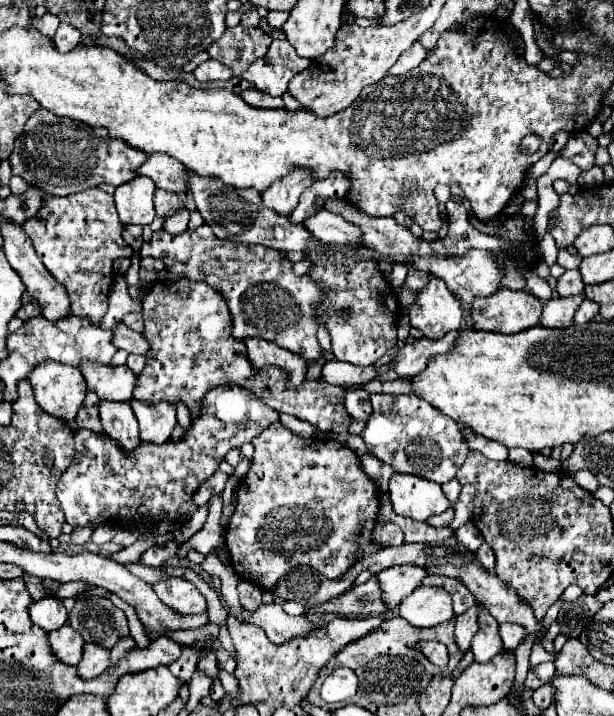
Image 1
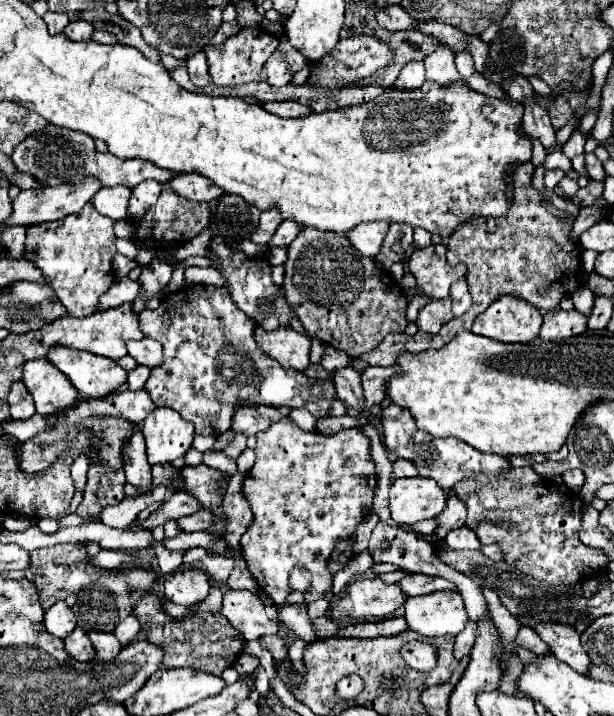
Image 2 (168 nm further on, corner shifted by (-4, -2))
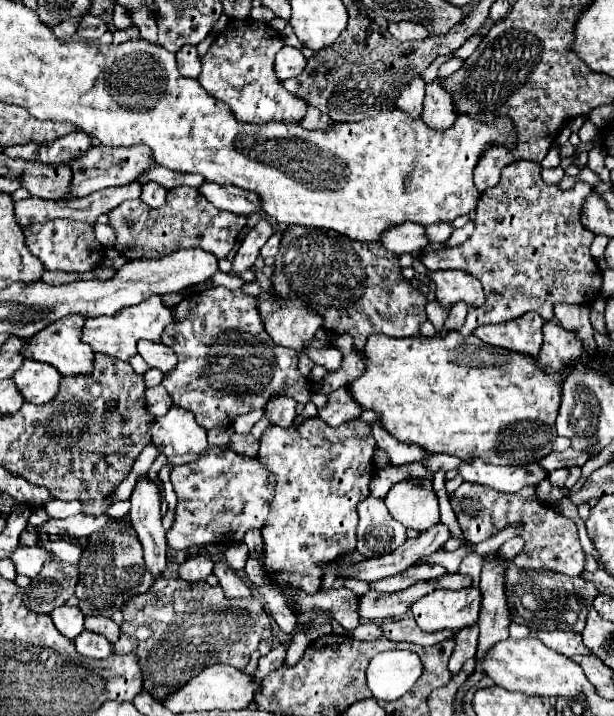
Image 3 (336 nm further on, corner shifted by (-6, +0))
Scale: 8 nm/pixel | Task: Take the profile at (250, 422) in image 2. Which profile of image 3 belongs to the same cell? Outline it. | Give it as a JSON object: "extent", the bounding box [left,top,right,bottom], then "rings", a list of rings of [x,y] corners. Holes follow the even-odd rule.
{"extent":[266,396,296,428],"rings":[[[274,396],[268,402],[266,412],[270,416],[270,424],[288,428],[288,426],[292,426],[292,422],[296,418],[296,400],[290,396]]]}

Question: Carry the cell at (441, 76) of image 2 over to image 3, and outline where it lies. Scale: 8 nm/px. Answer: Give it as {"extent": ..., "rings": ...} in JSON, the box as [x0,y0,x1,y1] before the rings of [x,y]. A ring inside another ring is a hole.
{"extent":[422,78,456,130],"rings":[[[436,78],[432,84],[426,86],[422,120],[430,130],[446,130],[456,120],[456,112],[454,108],[450,108],[450,96],[442,92],[440,78]]]}

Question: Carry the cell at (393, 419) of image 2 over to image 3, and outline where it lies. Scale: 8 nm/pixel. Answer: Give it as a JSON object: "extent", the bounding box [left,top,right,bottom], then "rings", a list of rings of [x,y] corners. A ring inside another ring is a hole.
{"extent":[458,460,548,494],"rings":[[[474,460],[474,464],[464,462],[458,474],[466,482],[482,484],[506,494],[516,494],[526,486],[538,486],[548,476],[548,472],[538,464],[510,468],[510,466],[492,466],[492,464],[488,466],[482,464],[482,460]]]}

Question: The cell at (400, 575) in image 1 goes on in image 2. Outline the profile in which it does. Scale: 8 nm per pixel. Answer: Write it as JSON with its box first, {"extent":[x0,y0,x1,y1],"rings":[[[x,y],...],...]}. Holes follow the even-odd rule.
{"extent":[332,578,408,618],"rings":[[[360,578],[348,586],[346,596],[332,606],[332,618],[372,616],[388,618],[404,606],[408,594],[398,584],[386,584],[380,578]]]}

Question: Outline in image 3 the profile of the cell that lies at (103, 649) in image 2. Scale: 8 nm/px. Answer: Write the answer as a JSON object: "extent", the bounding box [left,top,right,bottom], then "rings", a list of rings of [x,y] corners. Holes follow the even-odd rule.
{"extent":[84,614,120,644],"rings":[[[88,614],[86,616],[86,622],[84,622],[84,628],[90,630],[90,632],[96,632],[96,634],[102,634],[106,636],[112,644],[118,642],[118,634],[120,634],[120,626],[108,618],[108,616],[98,616],[98,614]]]}

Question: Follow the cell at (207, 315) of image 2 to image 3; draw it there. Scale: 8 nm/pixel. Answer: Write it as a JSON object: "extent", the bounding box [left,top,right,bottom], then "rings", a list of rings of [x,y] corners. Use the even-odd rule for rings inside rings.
{"extent":[162,286,312,430],"rings":[[[216,286],[212,290],[204,290],[198,296],[184,298],[176,306],[176,316],[178,322],[166,328],[166,332],[162,334],[162,342],[174,348],[174,352],[178,354],[178,364],[174,370],[164,374],[162,384],[172,396],[174,406],[192,412],[202,428],[210,430],[214,426],[230,426],[226,424],[226,420],[232,422],[240,414],[258,410],[268,404],[272,396],[278,394],[288,394],[296,402],[310,402],[312,386],[310,380],[298,372],[298,352],[282,348],[274,344],[270,336],[266,336],[264,322],[258,312],[258,300],[254,296],[244,294],[240,290],[232,292],[228,288]]]}

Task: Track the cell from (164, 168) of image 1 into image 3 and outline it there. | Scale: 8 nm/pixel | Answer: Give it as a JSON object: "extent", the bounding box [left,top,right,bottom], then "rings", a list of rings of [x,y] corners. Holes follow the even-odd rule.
{"extent":[200,184,262,216],"rings":[[[202,184],[200,192],[210,200],[216,208],[228,210],[232,214],[242,214],[250,216],[254,212],[260,212],[262,206],[258,204],[258,194],[256,192],[244,192],[244,188],[234,188],[234,186],[218,186],[218,184]]]}

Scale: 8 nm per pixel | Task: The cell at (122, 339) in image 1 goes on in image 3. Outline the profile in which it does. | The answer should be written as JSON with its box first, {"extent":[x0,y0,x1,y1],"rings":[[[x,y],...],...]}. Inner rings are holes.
{"extent":[138,340,178,372],"rings":[[[140,340],[138,342],[138,354],[146,360],[146,364],[150,368],[158,368],[160,372],[170,372],[178,362],[176,352],[170,346],[160,344],[160,342]]]}

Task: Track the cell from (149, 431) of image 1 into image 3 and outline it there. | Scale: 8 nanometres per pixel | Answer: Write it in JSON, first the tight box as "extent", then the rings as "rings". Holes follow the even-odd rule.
{"extent":[152,406,208,456],"rings":[[[174,406],[166,416],[156,418],[152,424],[152,442],[164,444],[166,456],[176,454],[202,454],[208,448],[206,430],[194,420],[192,412]]]}

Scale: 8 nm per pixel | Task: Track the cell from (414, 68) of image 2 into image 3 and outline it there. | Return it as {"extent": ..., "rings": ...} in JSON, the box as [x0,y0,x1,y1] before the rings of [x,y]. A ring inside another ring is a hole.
{"extent":[396,76,424,118],"rings":[[[416,76],[398,96],[396,108],[400,108],[402,112],[410,114],[412,118],[418,118],[422,114],[422,102],[424,102],[424,80],[420,76]]]}

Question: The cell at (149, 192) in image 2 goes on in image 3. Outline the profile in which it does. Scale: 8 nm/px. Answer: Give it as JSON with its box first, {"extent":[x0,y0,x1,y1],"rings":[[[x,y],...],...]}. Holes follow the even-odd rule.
{"extent":[142,182,166,208],"rings":[[[156,182],[142,184],[142,202],[146,202],[150,208],[160,208],[166,202],[166,188],[162,188]]]}

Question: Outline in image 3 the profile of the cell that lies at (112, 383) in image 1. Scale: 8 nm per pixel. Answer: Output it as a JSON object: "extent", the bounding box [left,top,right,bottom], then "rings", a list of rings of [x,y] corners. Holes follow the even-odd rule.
{"extent":[20,316,94,376],"rings":[[[68,316],[68,318],[58,320],[56,324],[50,324],[50,328],[44,328],[42,332],[38,332],[30,340],[26,340],[26,346],[22,348],[20,354],[28,360],[38,360],[38,362],[46,362],[46,364],[54,366],[62,376],[76,376],[76,374],[90,372],[94,352],[88,344],[78,340],[78,328],[84,326],[84,320],[86,318],[82,318],[82,316]]]}

